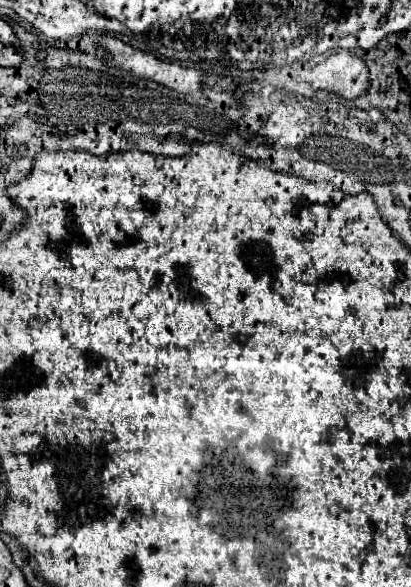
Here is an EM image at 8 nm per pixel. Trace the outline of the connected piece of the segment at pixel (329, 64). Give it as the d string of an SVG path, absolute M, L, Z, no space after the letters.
M343 51L327 57L313 69L313 83L345 99L355 99L367 91L369 71L359 57Z

